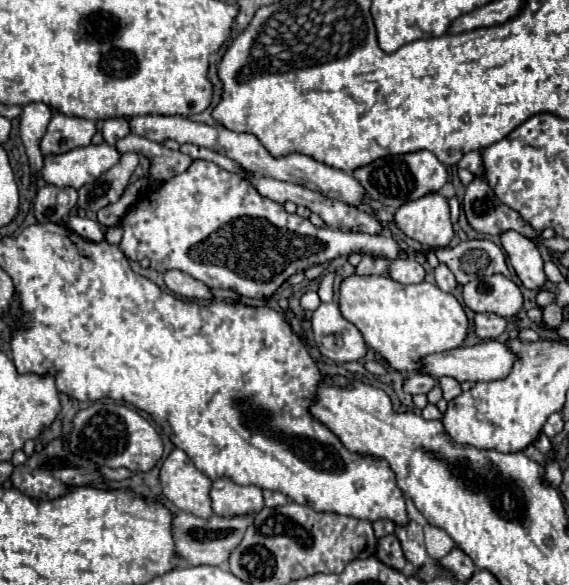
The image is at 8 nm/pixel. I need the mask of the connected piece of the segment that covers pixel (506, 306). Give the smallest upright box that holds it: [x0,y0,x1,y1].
[462,274,522,318]

